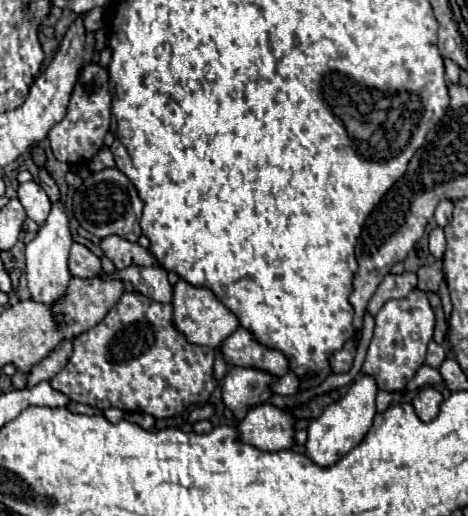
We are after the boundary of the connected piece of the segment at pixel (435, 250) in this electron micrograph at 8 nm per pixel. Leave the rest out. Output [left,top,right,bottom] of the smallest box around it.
[430,227,446,259]

